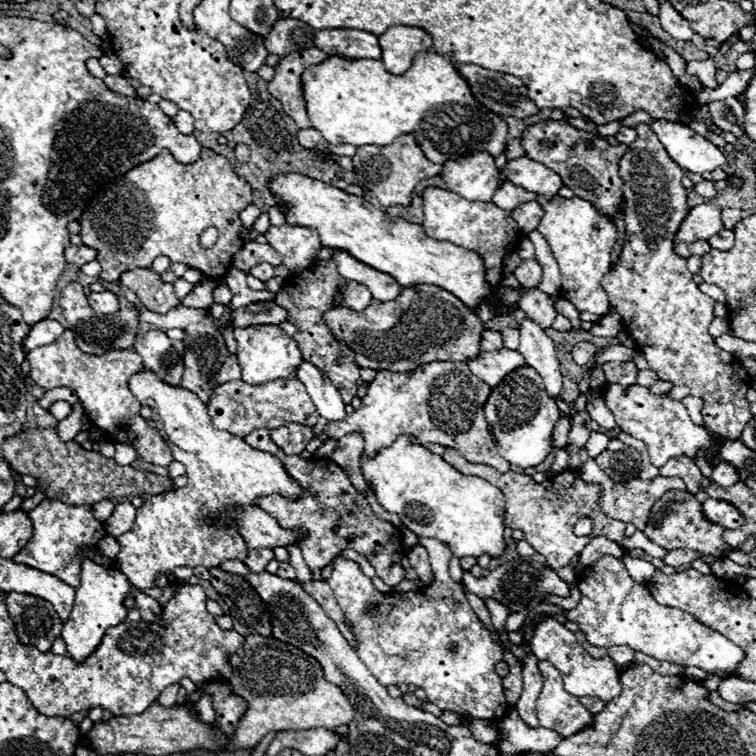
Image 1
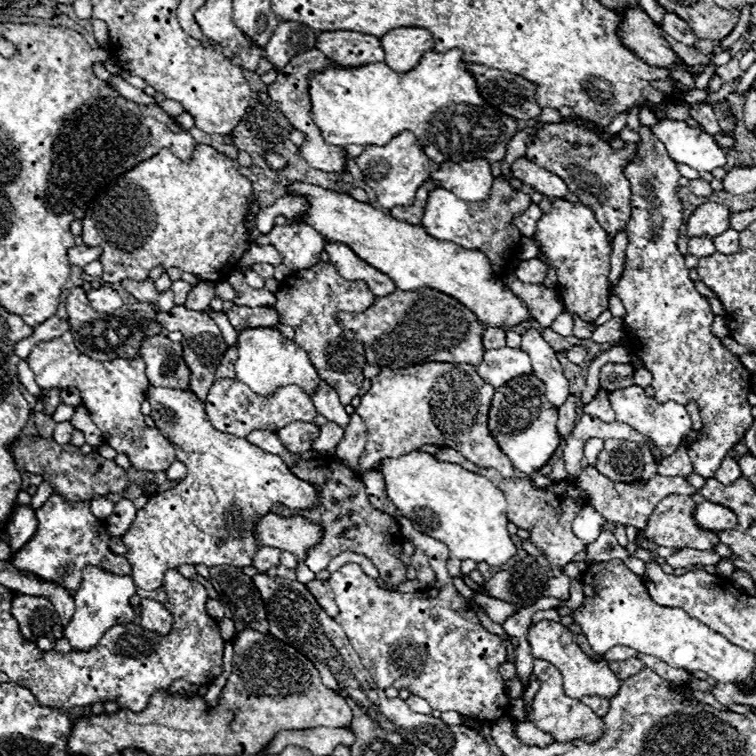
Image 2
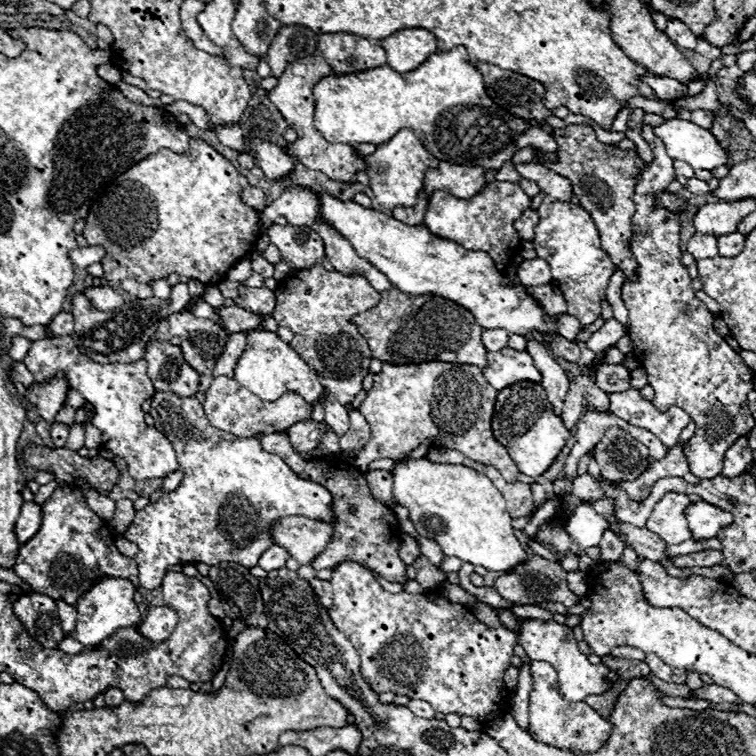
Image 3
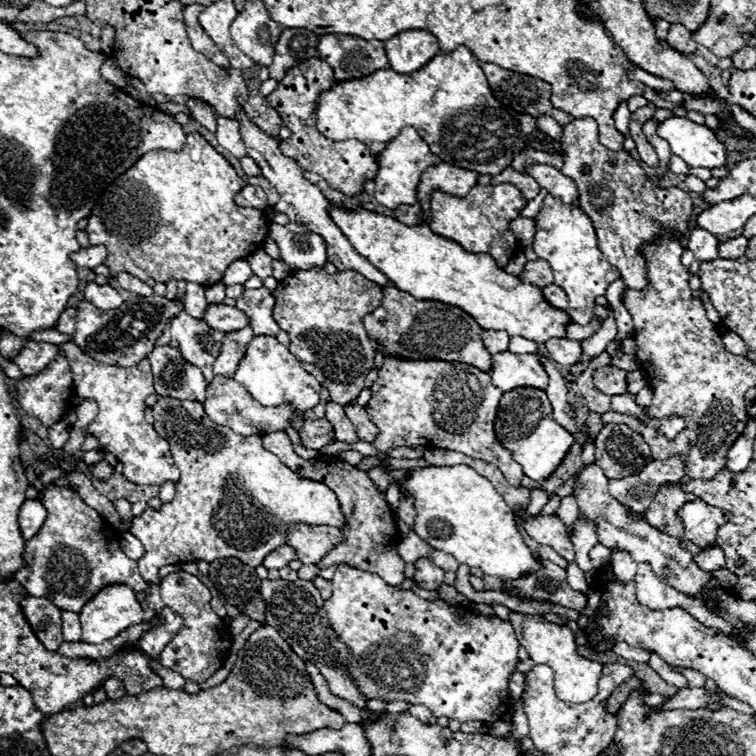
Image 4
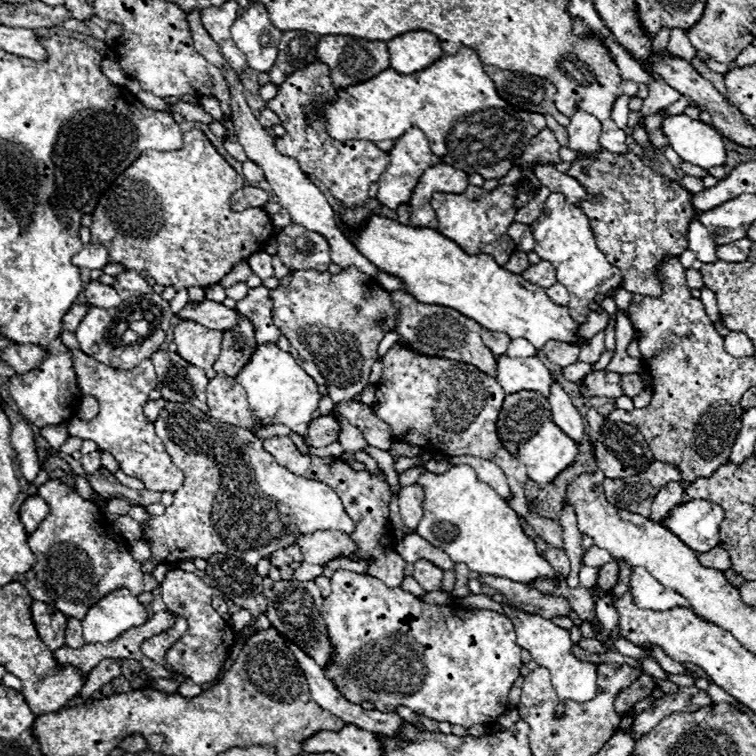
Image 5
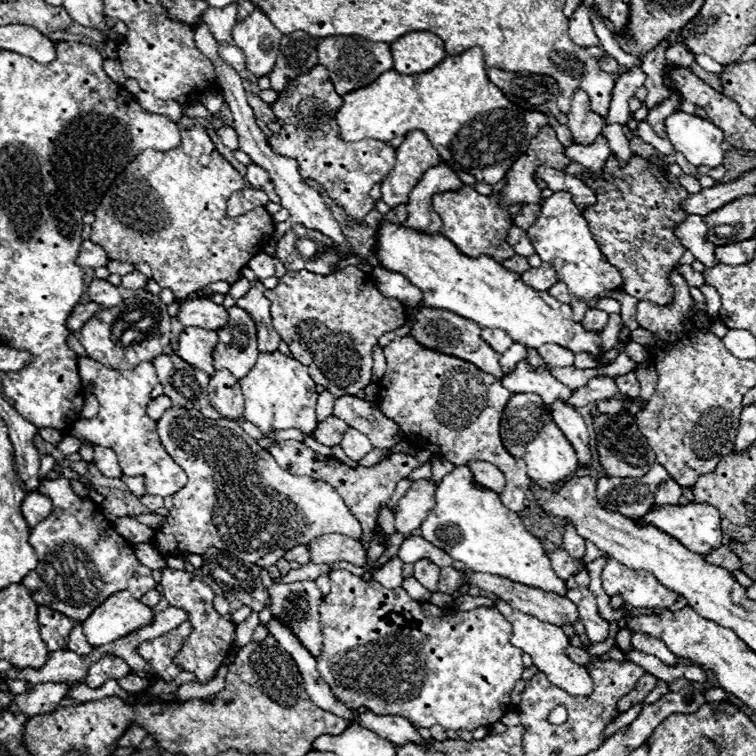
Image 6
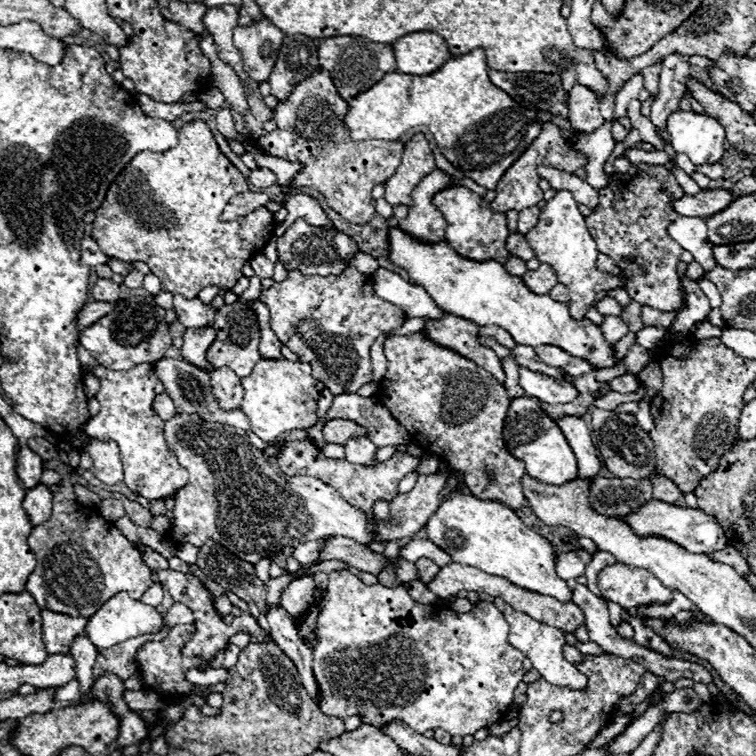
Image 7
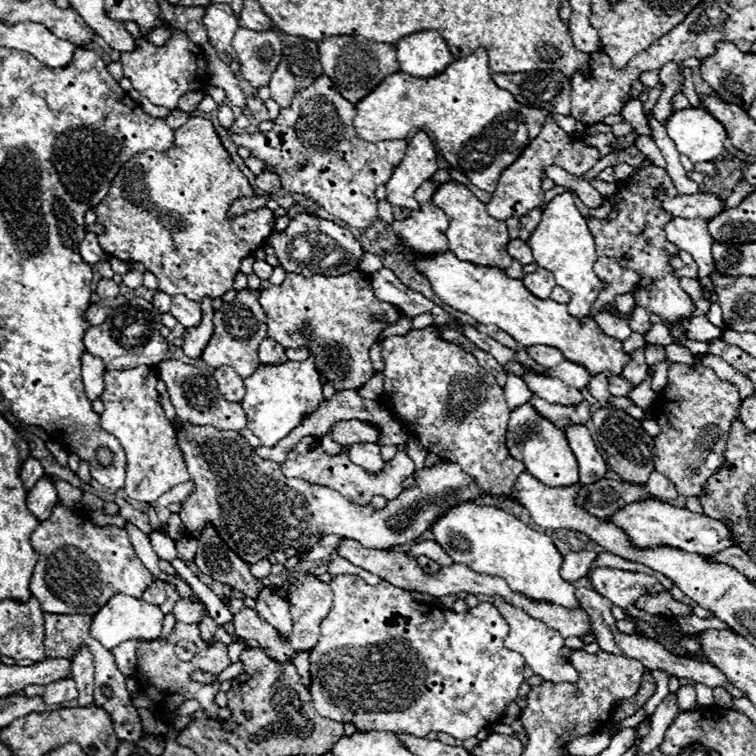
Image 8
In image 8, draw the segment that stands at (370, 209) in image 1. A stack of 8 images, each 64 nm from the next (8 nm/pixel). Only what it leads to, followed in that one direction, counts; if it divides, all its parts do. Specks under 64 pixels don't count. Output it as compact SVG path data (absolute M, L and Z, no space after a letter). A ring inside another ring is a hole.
M404 250L406 258L428 276L434 294L452 306L458 312L470 314L480 324L494 324L500 330L508 332L520 346L552 346L558 348L566 360L584 366L590 374L610 372L612 376L620 376L624 366L630 362L630 352L622 348L622 340L610 338L602 332L602 328L594 322L594 318L574 318L568 314L566 304L558 304L550 298L540 300L532 296L522 280L508 278L498 268L482 268L474 264L466 264L458 260L452 252L438 254L434 258L412 258Z

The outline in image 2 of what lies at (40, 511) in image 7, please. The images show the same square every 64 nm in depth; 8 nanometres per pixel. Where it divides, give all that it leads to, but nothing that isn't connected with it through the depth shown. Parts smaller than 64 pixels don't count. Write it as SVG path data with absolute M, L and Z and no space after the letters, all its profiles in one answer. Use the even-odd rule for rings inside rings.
M18 506L14 512L14 518L6 526L6 534L10 538L12 550L22 548L38 530L38 518L36 510L30 506Z

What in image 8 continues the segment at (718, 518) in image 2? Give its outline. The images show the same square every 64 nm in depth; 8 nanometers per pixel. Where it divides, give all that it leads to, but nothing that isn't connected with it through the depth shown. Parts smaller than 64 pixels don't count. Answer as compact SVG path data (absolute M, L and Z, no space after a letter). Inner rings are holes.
M642 500L640 504L628 504L628 508L620 508L620 512L614 512L606 520L620 526L636 546L672 546L704 556L714 556L716 552L734 546L732 532L728 526L720 524L720 520L694 514L686 508L676 508L660 500Z

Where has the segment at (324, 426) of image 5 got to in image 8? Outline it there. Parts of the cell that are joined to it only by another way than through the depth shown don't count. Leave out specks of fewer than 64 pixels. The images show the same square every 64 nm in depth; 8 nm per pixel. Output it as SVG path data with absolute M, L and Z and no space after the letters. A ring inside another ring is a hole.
M344 420L338 422L330 428L334 442L342 444L342 446L350 446L350 444L362 444L362 442L378 442L380 438L380 430L368 422L360 422L360 420Z

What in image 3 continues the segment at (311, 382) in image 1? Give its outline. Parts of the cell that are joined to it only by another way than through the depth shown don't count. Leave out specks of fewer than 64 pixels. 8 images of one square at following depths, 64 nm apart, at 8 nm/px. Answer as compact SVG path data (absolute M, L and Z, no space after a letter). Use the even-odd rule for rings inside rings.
M328 394L326 404L324 404L324 422L338 434L344 436L350 430L350 420L348 420L348 410L346 406L338 404L332 394Z

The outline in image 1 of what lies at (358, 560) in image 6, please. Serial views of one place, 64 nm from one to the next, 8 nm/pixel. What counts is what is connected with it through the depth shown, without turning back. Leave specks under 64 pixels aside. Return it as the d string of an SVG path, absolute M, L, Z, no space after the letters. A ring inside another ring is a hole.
M244 508L236 516L236 524L240 534L246 538L250 548L274 548L274 546L300 546L300 540L306 538L306 528L280 528L278 520L268 516L268 512L260 508Z

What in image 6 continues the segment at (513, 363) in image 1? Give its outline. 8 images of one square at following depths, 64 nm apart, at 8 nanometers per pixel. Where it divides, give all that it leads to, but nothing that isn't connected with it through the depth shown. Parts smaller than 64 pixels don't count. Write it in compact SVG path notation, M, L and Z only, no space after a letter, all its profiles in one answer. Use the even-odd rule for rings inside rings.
M520 360L516 364L516 370L512 374L506 374L502 378L504 388L508 388L512 394L538 394L544 404L552 404L556 398L568 400L572 396L572 390L552 378L542 368L534 368Z

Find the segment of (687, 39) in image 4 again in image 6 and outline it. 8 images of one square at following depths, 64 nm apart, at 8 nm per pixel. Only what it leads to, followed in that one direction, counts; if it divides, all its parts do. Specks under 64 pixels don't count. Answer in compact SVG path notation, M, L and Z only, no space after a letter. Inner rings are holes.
M678 36L678 38L674 40L674 44L666 50L666 66L670 66L670 68L678 68L678 66L690 68L692 62L694 62L694 54L688 52L688 50L682 46L680 36Z

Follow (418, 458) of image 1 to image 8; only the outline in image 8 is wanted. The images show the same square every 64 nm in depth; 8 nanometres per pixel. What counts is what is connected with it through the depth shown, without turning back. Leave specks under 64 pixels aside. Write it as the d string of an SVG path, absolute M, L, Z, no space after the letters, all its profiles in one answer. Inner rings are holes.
M462 502L450 510L446 510L432 526L434 540L450 554L450 558L458 564L466 564L478 574L498 576L506 580L506 584L524 594L530 600L552 602L564 608L580 608L576 598L576 588L594 590L588 578L580 578L578 582L566 582L560 576L560 566L564 556L558 552L554 542L544 534L528 528L512 514L506 514L498 508L478 506L472 502Z

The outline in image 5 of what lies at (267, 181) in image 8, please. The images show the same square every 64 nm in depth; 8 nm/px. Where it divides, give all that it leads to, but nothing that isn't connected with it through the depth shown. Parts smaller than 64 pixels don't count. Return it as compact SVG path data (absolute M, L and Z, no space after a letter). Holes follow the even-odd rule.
M246 160L246 162L244 162L244 176L246 176L246 180L250 180L250 182L262 182L262 180L264 180L262 168L256 166L252 160Z

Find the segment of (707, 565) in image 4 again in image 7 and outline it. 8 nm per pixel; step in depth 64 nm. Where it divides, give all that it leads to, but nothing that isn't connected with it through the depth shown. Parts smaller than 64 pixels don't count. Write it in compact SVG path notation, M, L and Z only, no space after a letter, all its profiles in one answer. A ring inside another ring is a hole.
M726 546L720 552L712 552L712 556L708 556L708 558L714 560L714 562L722 562L722 564L728 564L728 566L736 568L736 572L740 572L742 576L750 574L748 560L736 548L732 548L732 546Z

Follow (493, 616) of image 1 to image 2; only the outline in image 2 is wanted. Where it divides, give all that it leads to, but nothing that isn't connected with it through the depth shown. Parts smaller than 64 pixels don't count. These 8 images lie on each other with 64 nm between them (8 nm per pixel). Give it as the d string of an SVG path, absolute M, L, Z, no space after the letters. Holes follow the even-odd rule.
M480 593L474 594L474 602L480 604L480 606L484 606L486 612L488 612L488 616L490 616L494 622L498 622L498 624L502 624L508 616L512 616L512 614L516 614L516 612L520 610L520 608L516 608L514 604L508 604L508 602L496 600L496 598L488 598L488 596L482 596Z

